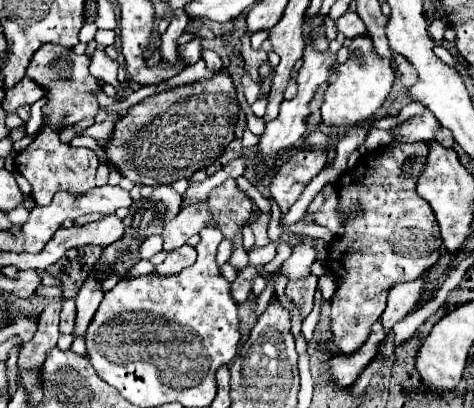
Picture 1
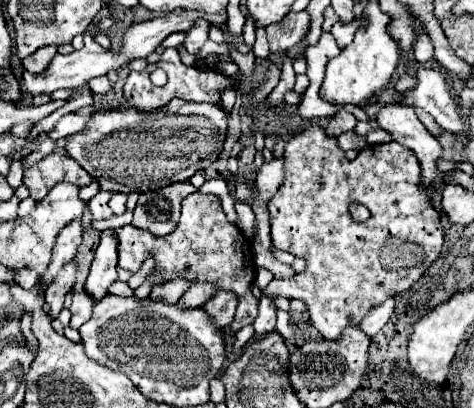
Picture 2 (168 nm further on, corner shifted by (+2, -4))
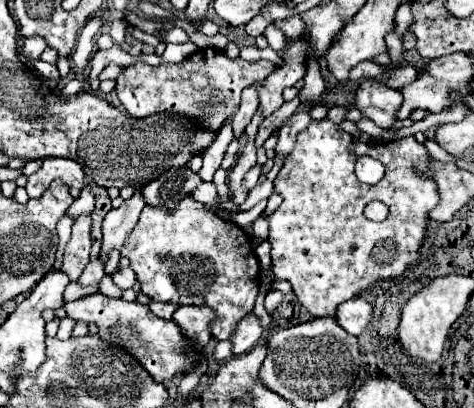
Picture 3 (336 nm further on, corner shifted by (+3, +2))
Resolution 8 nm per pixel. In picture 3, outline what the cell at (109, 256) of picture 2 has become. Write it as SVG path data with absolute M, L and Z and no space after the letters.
M137 189L135 195L125 201L119 209L111 209L105 219L103 219L103 245L101 245L101 261L109 261L109 253L113 249L119 249L121 243L127 241L129 231L133 231L133 227L139 221L141 209L145 207L145 201L141 197L141 191Z

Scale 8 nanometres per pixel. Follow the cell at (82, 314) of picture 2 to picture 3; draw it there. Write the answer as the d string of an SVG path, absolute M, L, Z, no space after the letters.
M95 259L95 261L91 261L87 267L85 267L85 271L81 273L81 277L79 277L79 285L81 287L89 287L89 285L99 285L99 281L103 279L103 263L99 261L99 259Z

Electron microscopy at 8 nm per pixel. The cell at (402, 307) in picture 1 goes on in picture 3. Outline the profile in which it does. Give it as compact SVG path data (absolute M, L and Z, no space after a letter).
M363 297L349 299L337 309L337 323L351 335L361 335L371 323L373 307Z

